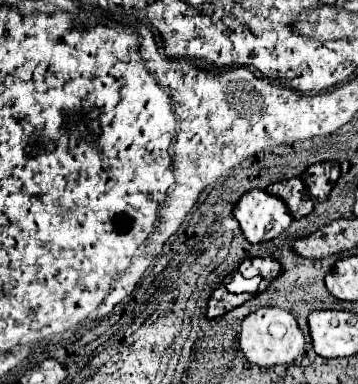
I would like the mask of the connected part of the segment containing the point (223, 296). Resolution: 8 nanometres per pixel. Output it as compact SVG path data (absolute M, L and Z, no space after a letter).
M219 285L219 287L213 291L211 299L209 299L207 319L217 319L217 317L221 317L223 313L235 309L237 305L241 305L241 303L245 303L245 301L249 301L249 299L253 299L253 293L233 295L233 293L229 293L223 285Z

